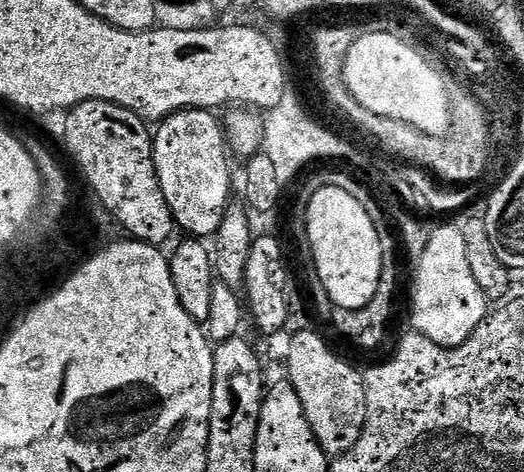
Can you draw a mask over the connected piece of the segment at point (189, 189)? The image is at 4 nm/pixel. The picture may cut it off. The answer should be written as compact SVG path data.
M188 108L176 111L167 119L159 122L153 134L152 152L154 153L155 172L166 196L166 203L174 213L177 226L185 234L198 239L215 236L221 227L225 213L230 206L230 152L227 147L227 136L224 134L221 120L216 119L211 110L205 108Z

